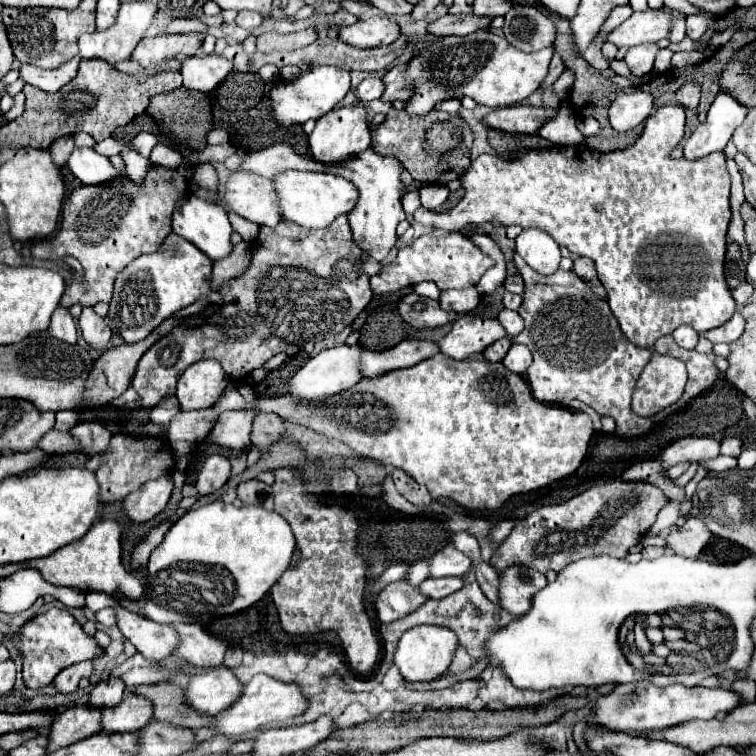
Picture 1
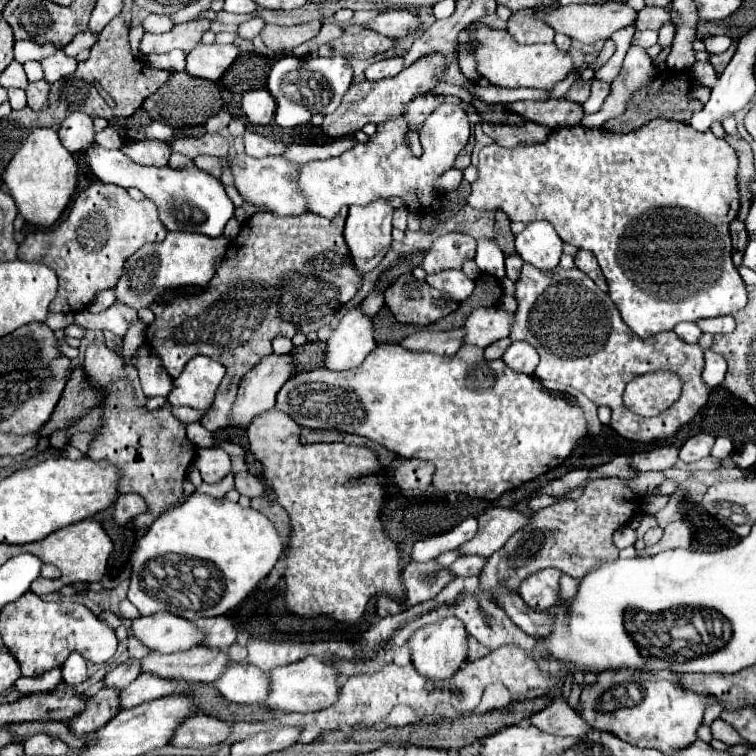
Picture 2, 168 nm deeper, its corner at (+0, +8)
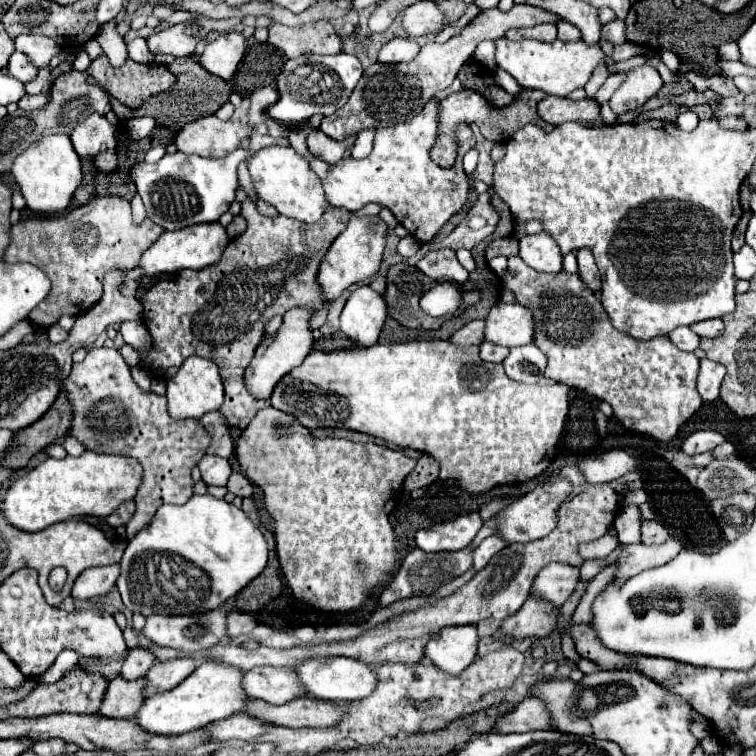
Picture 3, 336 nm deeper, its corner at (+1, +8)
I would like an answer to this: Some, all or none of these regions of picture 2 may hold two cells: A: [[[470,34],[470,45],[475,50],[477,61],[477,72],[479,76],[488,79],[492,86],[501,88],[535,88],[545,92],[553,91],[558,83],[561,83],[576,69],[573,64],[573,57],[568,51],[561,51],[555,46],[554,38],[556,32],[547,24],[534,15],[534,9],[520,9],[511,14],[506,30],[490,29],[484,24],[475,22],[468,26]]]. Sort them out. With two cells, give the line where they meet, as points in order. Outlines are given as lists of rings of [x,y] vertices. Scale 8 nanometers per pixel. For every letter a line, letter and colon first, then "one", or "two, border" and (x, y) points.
A: two, border (506, 29), (518, 42), (554, 42)

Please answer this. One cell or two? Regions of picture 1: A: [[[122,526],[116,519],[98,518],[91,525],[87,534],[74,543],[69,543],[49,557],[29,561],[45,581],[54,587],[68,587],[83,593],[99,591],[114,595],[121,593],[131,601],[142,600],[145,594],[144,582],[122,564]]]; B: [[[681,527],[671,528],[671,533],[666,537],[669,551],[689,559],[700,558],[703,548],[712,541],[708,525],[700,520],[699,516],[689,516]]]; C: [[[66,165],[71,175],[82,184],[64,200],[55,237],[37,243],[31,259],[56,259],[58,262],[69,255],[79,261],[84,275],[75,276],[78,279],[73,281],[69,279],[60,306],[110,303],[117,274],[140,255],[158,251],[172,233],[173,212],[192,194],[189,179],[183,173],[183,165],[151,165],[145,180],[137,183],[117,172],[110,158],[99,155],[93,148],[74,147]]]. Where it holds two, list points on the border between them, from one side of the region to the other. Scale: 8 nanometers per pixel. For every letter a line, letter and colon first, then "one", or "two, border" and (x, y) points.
A: one
B: one
C: two, border (122, 175), (107, 180), (104, 183), (82, 184)

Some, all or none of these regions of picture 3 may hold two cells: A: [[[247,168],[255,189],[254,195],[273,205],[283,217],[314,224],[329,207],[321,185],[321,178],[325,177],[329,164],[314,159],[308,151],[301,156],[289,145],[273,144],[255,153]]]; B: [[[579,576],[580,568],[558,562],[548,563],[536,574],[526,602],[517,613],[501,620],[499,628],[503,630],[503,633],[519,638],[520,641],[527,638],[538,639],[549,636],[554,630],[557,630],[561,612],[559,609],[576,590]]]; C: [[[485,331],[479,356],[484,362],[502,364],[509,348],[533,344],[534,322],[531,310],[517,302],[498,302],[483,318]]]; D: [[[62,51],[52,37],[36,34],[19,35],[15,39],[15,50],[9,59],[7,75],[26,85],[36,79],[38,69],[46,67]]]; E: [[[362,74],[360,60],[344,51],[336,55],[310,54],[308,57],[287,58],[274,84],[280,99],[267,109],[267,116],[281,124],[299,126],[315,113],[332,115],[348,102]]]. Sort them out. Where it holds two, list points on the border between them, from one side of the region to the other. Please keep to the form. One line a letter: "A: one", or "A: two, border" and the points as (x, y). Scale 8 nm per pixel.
A: two, border (300, 156), (309, 167), (320, 178)
B: two, border (530, 596), (535, 599), (544, 600), (558, 610)
C: two, border (483, 341), (486, 340), (509, 347)
D: two, border (14, 50), (21, 52), (38, 68)
E: one

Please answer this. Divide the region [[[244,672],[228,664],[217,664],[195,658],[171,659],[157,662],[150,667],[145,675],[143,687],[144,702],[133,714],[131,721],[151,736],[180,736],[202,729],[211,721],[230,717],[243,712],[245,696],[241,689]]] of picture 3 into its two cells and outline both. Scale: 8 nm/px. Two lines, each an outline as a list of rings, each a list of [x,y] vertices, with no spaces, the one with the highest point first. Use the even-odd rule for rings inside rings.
[[[179,658],[157,662],[145,675],[144,698],[174,689],[196,670],[198,659]]]
[[[198,661],[196,670],[180,685],[145,698],[140,709],[133,714],[131,721],[141,730],[151,736],[180,736],[202,729],[211,721],[230,717],[235,713],[243,712],[245,696],[241,689],[241,679],[244,672],[228,664],[217,664],[213,661]]]

